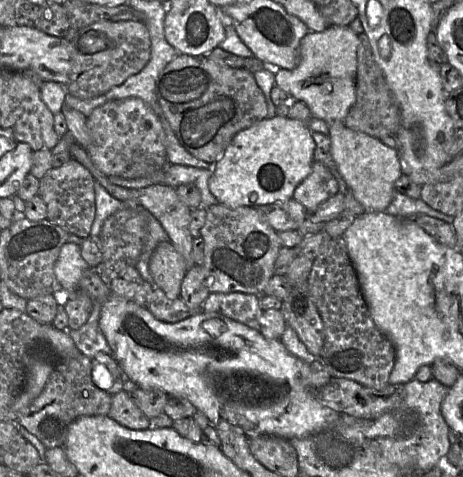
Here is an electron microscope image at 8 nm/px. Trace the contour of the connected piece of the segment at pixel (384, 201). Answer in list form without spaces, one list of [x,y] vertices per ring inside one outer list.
[[[343,121],[328,122],[331,154],[339,173],[365,212],[385,212],[396,193],[395,183],[402,175],[398,151],[381,140],[348,128]]]

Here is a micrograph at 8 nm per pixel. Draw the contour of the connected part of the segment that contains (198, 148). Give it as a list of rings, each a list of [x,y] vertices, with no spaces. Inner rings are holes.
[[[178,54],[159,74],[156,95],[181,145],[195,158],[210,164],[215,164],[223,156],[239,132],[267,118],[266,99],[253,74],[246,69],[219,65],[206,57]]]

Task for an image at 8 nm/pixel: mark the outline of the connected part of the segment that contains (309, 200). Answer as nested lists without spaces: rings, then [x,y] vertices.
[[[314,160],[311,173],[297,186],[293,199],[309,211],[338,192],[338,182],[330,170],[321,162]]]

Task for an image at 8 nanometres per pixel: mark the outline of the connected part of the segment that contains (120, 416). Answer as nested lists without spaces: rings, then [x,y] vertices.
[[[123,390],[113,396],[108,416],[132,430],[148,429],[151,420],[137,407],[130,394]]]

